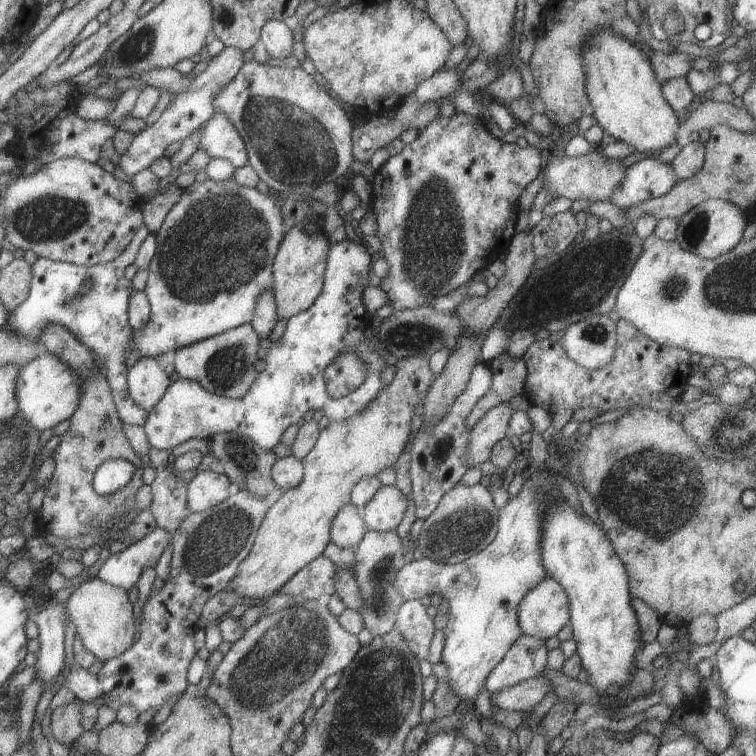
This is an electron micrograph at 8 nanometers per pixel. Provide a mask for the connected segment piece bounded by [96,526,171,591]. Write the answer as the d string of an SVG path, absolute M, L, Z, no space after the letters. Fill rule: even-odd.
M155 527L153 532L125 547L122 551L102 556L96 577L127 591L135 586L145 566L157 562L161 550L169 544L171 533Z

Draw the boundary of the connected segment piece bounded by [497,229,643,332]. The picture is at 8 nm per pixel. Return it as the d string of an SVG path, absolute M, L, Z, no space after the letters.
M617 229L601 233L597 238L597 242L579 238L567 250L567 254L559 258L559 262L553 262L543 270L532 270L519 292L499 314L497 320L503 322L503 328L511 331L525 328L531 332L543 328L557 332L581 318L611 312L617 291L641 254L643 241L634 232Z

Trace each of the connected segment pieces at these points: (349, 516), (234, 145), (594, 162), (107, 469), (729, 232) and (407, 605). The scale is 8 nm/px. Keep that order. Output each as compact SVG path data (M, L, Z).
M353 503L345 504L333 517L329 538L339 548L355 549L365 534L365 524L358 508Z
M214 112L211 118L198 129L201 130L201 134L199 134L199 146L197 146L197 150L203 150L209 158L223 158L235 169L241 168L243 164L248 164L244 142L241 140L237 130L235 130L235 127L227 120L225 114Z
M600 146L581 156L558 156L553 153L542 165L542 186L545 186L545 189L553 194L553 197L563 196L570 201L581 199L590 202L608 202L609 196L621 186L619 182L623 180L625 172L627 172L625 168L627 166L622 164L622 160L603 156Z
M123 459L105 460L93 475L93 490L95 494L111 494L120 488L123 488L131 474L133 474L133 464Z
M711 198L690 208L676 220L676 224L674 240L683 250L699 254L701 258L715 258L731 250L741 240L747 220L743 210L739 210L735 204L719 198Z
M419 599L403 601L395 616L394 627L419 660L427 657L435 626Z

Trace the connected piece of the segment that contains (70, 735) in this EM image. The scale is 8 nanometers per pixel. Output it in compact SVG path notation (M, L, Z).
M74 699L68 704L57 706L50 714L50 729L53 738L68 748L84 731L80 722L79 708L77 708L79 704L81 702Z

